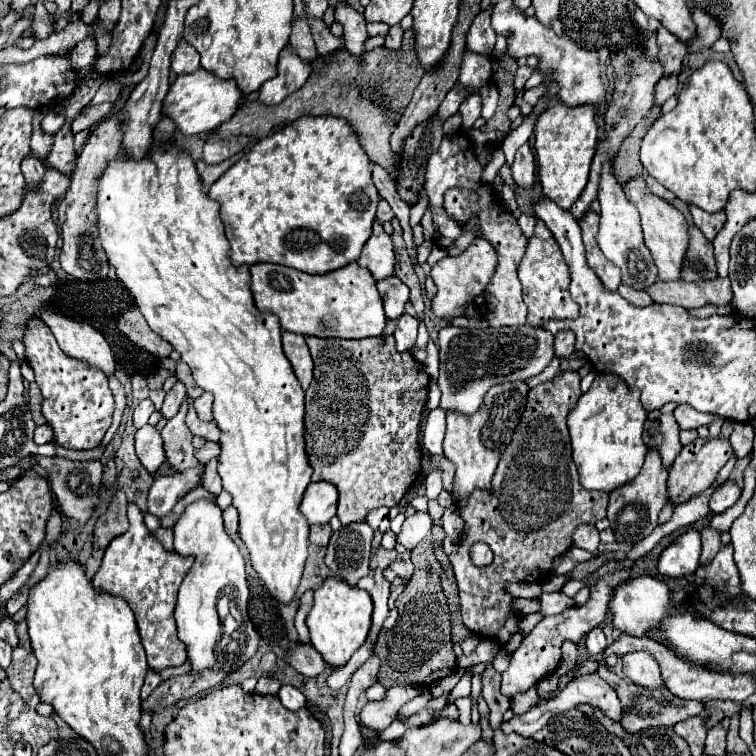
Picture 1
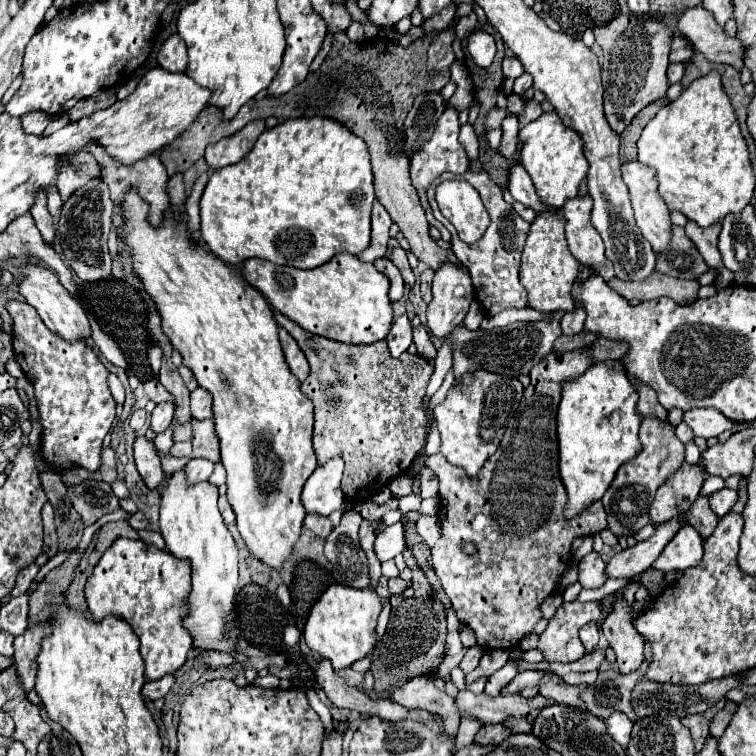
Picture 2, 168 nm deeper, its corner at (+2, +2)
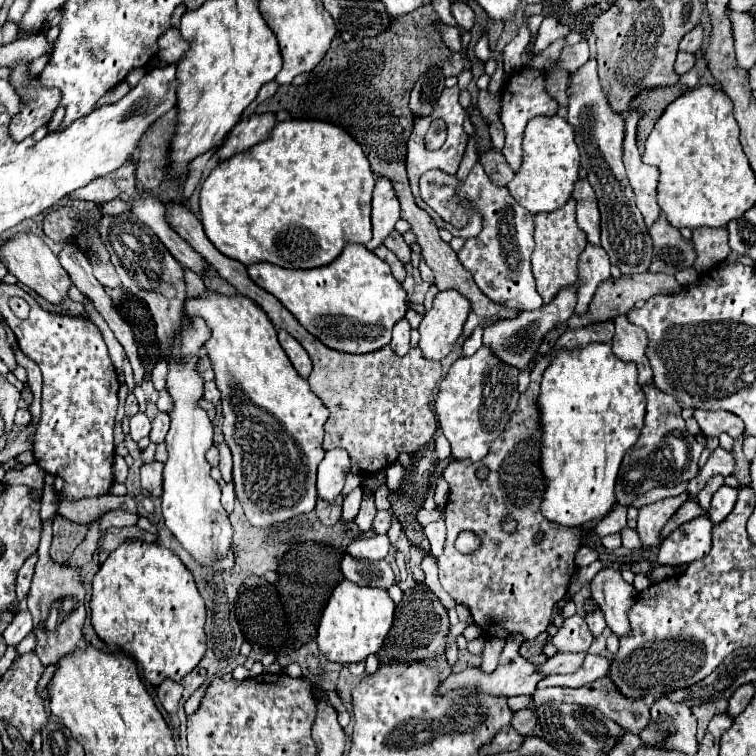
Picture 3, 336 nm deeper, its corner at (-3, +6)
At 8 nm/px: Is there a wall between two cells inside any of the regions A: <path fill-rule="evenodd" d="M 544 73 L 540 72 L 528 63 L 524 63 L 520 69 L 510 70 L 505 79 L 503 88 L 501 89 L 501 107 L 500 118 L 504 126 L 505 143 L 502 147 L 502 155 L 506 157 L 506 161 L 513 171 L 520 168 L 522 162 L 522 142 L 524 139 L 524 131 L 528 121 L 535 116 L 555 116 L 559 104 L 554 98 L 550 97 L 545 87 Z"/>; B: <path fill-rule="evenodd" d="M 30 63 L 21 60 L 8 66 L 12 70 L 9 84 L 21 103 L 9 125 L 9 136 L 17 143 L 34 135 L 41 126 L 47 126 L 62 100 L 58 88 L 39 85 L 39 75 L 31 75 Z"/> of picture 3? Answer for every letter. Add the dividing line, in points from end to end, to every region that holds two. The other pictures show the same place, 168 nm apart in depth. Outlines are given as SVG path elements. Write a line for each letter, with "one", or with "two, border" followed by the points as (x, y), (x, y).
A: one
B: one

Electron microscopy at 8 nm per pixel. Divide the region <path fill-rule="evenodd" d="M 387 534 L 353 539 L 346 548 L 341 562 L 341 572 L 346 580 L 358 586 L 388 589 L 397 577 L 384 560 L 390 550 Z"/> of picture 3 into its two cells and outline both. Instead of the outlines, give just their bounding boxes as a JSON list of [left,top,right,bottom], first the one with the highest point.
[[346,534,391,560],[341,553,397,589]]

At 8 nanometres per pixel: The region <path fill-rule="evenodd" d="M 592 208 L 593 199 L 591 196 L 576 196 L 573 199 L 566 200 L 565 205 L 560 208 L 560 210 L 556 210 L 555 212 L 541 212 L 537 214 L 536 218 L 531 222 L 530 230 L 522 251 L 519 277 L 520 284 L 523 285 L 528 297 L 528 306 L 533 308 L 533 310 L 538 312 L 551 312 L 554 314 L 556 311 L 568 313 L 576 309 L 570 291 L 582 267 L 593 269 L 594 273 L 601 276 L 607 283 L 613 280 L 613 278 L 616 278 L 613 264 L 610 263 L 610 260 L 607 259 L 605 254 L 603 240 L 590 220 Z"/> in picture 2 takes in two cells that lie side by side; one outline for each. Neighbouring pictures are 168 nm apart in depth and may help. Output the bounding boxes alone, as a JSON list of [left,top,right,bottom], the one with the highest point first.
[[559,195,616,283],[519,210,582,313]]

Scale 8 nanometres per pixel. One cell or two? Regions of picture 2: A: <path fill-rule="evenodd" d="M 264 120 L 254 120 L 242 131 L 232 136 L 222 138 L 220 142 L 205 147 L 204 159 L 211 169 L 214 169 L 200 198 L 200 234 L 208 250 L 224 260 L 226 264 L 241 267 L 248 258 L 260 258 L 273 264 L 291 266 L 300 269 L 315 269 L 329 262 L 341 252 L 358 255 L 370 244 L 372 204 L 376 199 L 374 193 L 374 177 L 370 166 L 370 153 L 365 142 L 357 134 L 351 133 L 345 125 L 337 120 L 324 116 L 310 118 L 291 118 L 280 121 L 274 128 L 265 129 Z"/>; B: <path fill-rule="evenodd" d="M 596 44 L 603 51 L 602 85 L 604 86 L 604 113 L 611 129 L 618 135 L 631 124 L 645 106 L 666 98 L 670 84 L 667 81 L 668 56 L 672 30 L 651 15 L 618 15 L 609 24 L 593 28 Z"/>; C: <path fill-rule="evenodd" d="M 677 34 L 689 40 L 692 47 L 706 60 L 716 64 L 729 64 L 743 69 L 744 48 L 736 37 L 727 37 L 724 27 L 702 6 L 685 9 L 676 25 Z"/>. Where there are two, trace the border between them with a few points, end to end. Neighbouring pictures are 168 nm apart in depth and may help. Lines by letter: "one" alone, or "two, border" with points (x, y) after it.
A: two, border (265, 129), (258, 136), (249, 151), (240, 159), (234, 163), (214, 169)
B: one
C: one

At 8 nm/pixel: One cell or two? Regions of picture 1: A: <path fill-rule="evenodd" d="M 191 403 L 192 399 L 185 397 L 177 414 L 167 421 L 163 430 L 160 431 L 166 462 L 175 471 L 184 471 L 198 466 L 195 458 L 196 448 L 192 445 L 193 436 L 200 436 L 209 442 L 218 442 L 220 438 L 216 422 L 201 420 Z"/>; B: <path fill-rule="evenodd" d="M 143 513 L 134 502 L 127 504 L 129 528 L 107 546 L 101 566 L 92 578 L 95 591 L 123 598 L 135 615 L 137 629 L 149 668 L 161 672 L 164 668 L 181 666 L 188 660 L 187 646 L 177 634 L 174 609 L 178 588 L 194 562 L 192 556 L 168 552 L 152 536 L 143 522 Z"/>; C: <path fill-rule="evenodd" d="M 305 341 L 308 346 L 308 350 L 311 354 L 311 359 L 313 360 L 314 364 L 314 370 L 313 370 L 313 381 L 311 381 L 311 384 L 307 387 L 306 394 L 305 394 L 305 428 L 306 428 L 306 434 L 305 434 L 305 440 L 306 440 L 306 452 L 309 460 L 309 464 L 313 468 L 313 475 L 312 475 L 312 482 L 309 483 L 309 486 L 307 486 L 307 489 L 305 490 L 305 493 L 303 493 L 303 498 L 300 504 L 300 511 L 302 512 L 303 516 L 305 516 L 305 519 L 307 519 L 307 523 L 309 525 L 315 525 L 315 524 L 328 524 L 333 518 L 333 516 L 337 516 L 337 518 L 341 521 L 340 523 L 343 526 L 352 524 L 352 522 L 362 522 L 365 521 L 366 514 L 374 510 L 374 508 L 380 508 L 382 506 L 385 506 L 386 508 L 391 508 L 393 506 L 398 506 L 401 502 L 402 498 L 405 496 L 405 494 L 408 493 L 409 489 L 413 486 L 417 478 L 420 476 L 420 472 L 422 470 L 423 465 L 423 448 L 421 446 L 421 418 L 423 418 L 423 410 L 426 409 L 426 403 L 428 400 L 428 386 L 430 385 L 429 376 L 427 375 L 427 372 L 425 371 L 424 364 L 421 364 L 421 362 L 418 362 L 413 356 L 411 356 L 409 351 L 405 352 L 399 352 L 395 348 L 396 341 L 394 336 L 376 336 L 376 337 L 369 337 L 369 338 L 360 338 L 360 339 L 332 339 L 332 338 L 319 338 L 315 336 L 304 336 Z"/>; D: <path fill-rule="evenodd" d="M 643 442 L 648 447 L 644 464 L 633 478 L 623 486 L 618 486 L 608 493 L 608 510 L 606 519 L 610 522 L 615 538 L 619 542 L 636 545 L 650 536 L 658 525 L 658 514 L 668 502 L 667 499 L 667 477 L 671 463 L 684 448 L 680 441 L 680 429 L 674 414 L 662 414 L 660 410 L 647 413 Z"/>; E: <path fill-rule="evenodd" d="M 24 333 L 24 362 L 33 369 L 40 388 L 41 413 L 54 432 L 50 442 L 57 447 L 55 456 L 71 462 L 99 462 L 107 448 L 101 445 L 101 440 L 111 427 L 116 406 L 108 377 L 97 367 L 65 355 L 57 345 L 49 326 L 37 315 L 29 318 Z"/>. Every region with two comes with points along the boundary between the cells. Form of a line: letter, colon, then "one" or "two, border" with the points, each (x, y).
A: two, border (191, 404), (187, 408), (185, 422), (193, 435)
B: one
C: two, border (312, 481), (321, 479), (330, 481), (336, 488), (336, 515)
D: two, border (648, 448), (655, 447), (658, 450), (662, 464), (668, 468)
E: two, border (54, 437), (65, 448), (90, 449), (100, 445)

